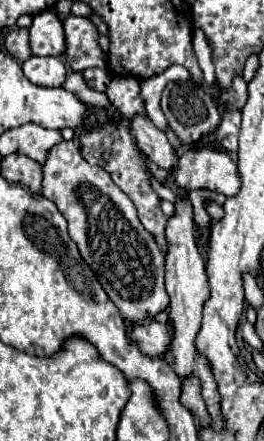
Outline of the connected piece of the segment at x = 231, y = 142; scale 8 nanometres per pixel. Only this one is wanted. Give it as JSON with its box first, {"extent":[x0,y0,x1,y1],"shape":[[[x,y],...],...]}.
{"extent":[217,111,241,155],"shape":[[[225,111],[217,129],[217,141],[233,155],[237,153],[237,139],[239,139],[239,125],[241,113],[239,111]]]}

